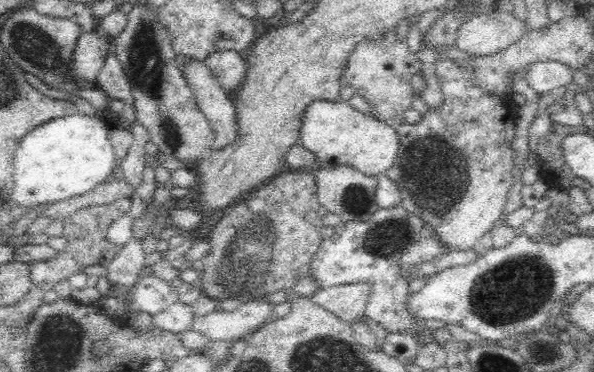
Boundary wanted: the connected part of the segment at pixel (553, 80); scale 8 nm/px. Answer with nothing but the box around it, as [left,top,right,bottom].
[524,61,574,95]

